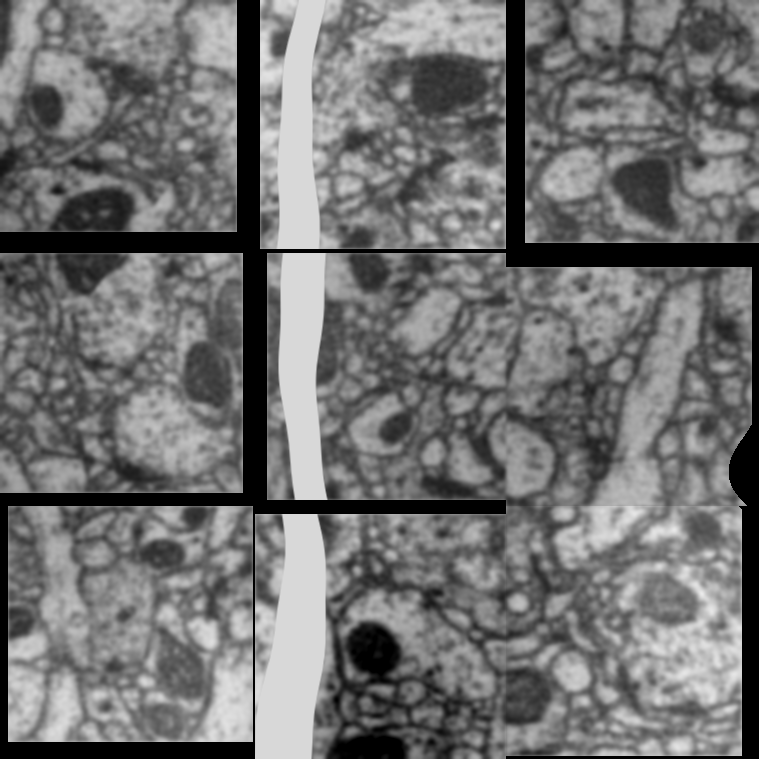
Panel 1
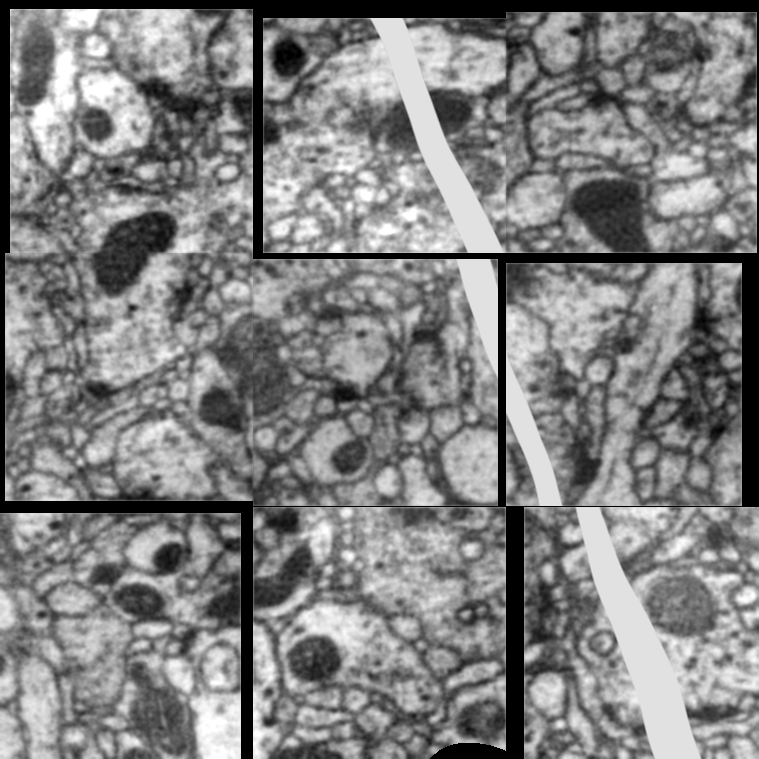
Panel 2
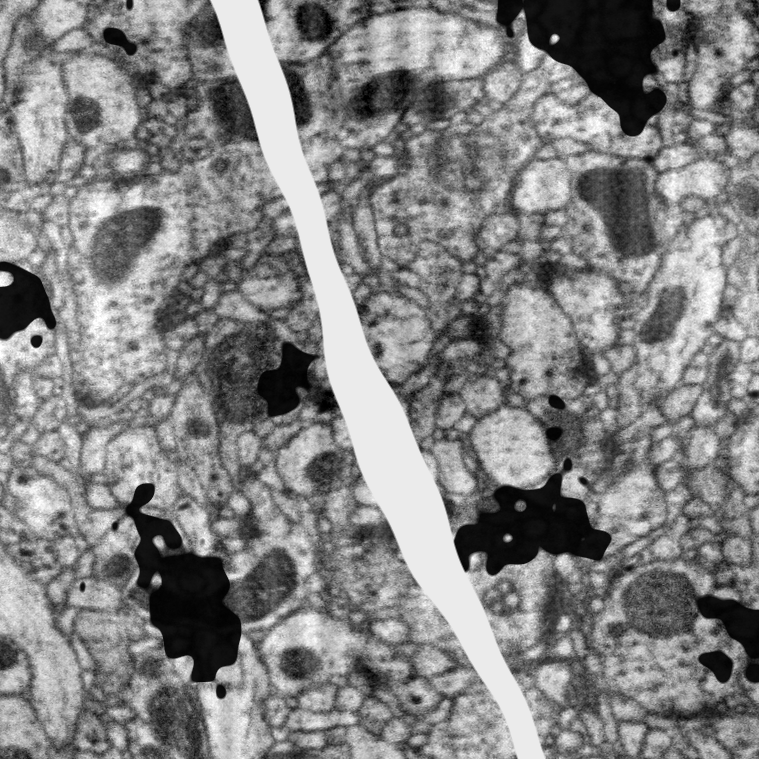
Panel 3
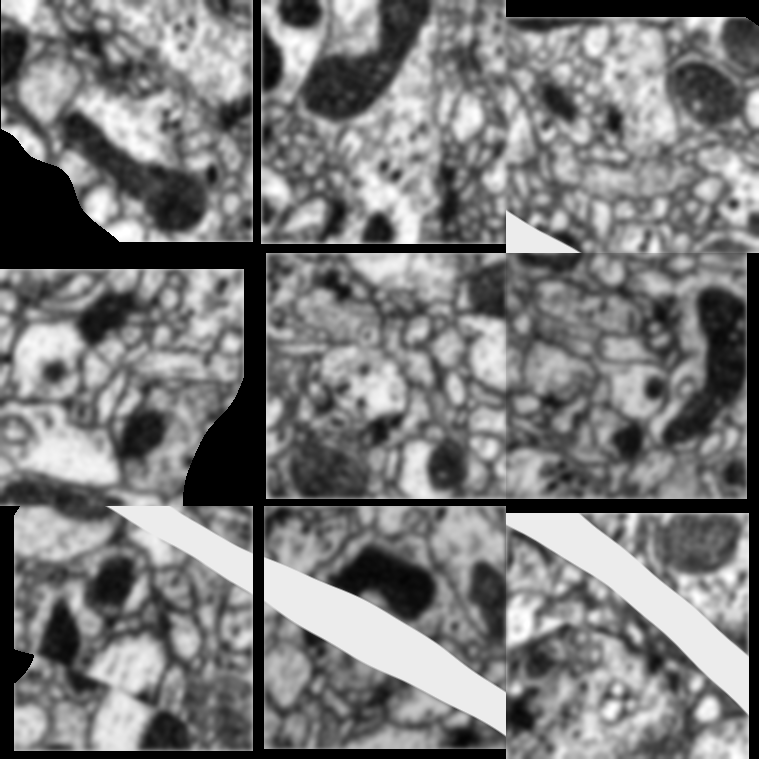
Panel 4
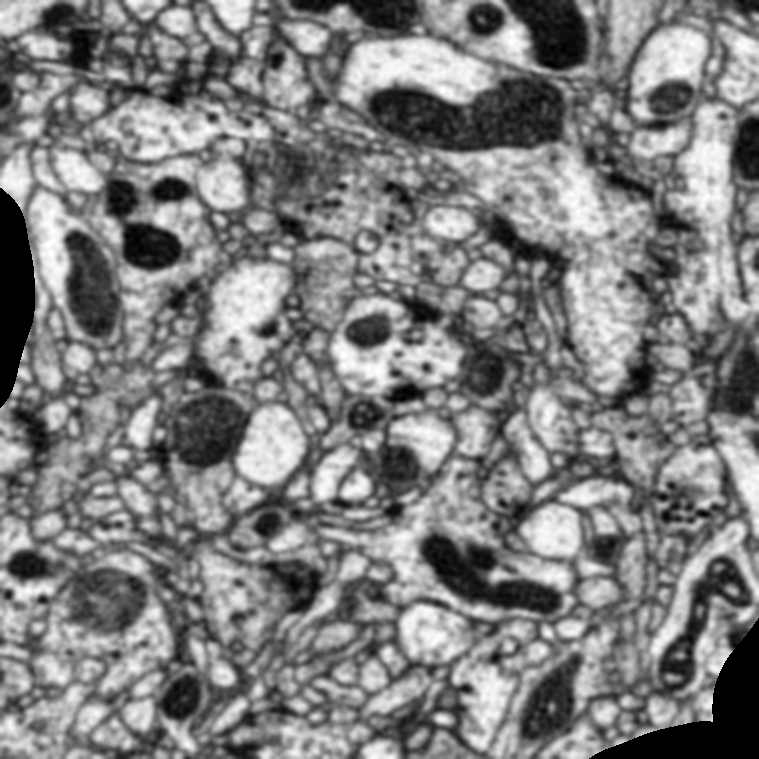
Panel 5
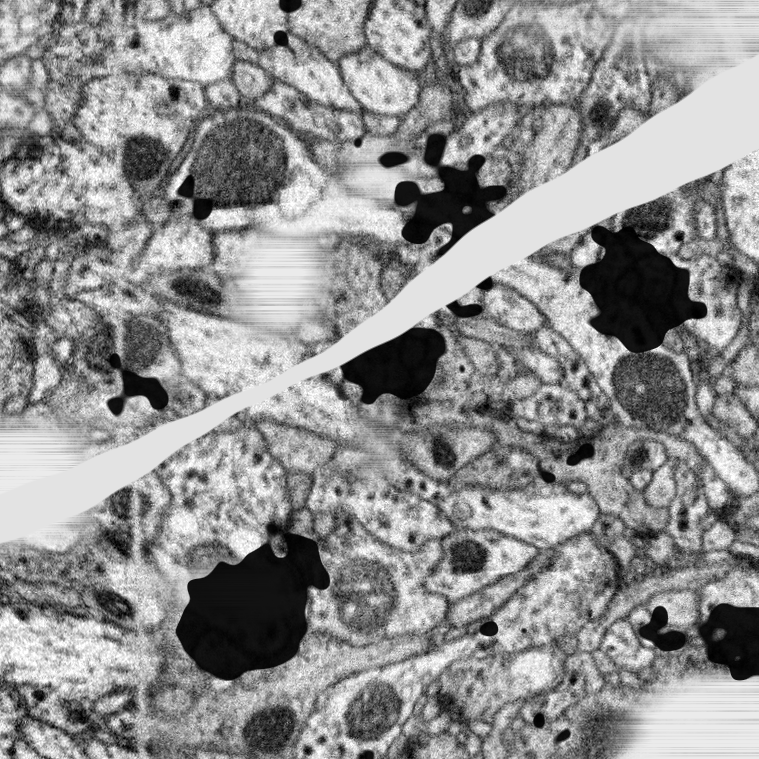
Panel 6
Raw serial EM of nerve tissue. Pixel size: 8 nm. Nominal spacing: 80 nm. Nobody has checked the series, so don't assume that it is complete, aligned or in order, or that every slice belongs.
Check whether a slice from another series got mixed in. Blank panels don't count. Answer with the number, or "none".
6

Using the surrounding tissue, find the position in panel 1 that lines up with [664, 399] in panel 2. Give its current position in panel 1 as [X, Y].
[684, 397]

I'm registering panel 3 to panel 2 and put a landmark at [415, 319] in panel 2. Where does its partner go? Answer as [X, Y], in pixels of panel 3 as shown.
[455, 301]

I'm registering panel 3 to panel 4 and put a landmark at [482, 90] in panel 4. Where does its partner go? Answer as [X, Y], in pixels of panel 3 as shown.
[345, 214]

